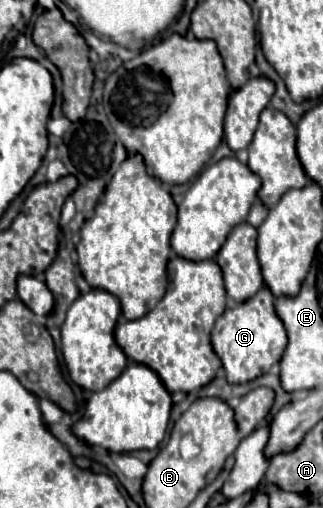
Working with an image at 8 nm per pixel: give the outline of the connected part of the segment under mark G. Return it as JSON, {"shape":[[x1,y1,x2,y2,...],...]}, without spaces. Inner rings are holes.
{"shape":[[263,279,263,287,255,294,251,296,249,300,245,300,245,302,233,302,233,304,229,304,229,308,217,318,217,322,215,322,215,328,213,328,213,334,211,334,211,342,213,342,213,348,215,348,215,352,217,352,217,356,221,358,221,362,223,362,223,368,225,368,225,374,227,374,227,382,231,382,231,384,243,384,243,382,249,382,249,380,255,380,255,378,259,378,261,374,265,374,265,372,269,372,269,368,275,364,275,362,279,362,284,353,284,350,288,343,287,332,285,335,285,326,281,324,281,318,277,316,277,312,275,312,275,299,278,297,273,296,271,294,271,290,267,288,264,284]]}

